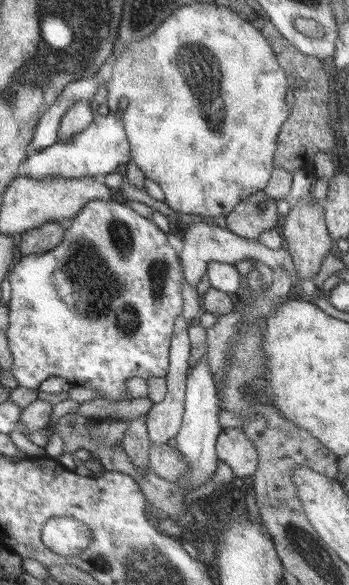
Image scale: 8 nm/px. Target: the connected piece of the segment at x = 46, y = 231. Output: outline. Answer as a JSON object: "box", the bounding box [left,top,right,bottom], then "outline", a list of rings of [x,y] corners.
{"box":[19,219,71,255],"outline":[[[71,219],[53,221],[37,228],[23,231],[21,233],[21,242],[19,242],[19,252],[22,255],[49,252],[61,242],[66,225],[70,224],[70,222]]]}

